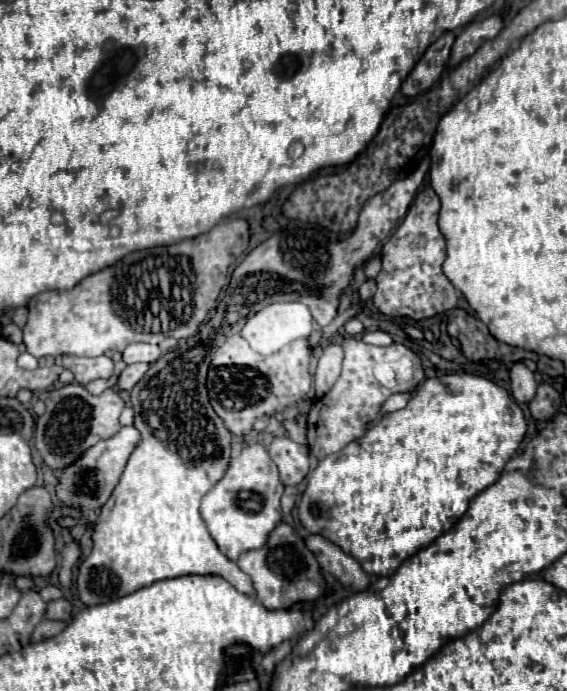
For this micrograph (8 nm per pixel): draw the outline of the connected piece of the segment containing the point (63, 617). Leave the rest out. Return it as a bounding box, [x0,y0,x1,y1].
[46,599,72,621]

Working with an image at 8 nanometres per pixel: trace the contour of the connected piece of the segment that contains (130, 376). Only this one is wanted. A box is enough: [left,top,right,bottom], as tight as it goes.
[118,363,148,389]

